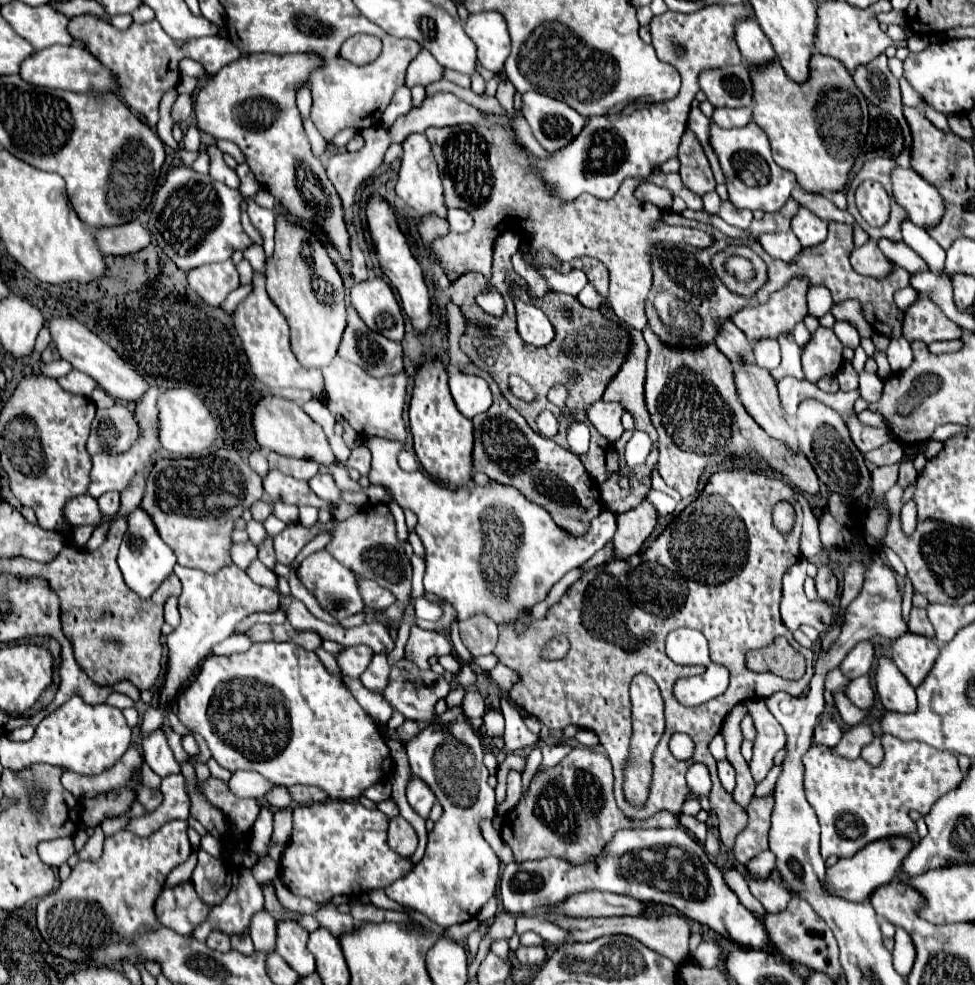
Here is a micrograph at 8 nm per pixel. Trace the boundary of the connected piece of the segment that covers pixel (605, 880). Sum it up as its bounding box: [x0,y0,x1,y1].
[499,828,769,950]

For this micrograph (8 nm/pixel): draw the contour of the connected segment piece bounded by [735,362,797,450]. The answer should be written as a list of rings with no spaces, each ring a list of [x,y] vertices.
[[[741,362],[737,368],[735,368],[735,382],[737,382],[737,392],[739,392],[739,398],[743,402],[743,406],[747,408],[747,412],[755,418],[755,422],[771,436],[771,438],[777,438],[785,444],[789,444],[793,450],[797,448],[797,440],[795,440],[795,430],[787,424],[785,420],[785,412],[781,408],[781,402],[779,402],[779,396],[777,396],[777,386],[771,378],[771,374],[763,368],[759,368],[757,364],[753,362]]]

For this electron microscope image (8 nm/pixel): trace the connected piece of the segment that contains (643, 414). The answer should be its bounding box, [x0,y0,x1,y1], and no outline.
[602,328,657,442]

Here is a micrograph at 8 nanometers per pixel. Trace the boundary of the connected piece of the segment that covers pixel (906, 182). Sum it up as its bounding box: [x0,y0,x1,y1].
[891,168,943,226]

